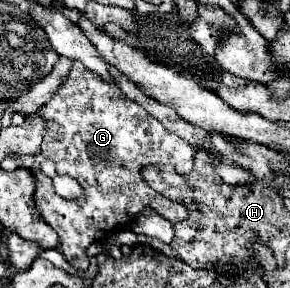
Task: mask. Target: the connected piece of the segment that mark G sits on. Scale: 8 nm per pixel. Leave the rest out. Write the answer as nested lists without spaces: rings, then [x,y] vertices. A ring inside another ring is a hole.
[[[75,61],[65,83],[37,113],[45,121],[45,135],[41,153],[35,155],[31,167],[31,173],[37,179],[33,199],[43,221],[57,231],[61,239],[59,249],[71,267],[85,271],[89,265],[87,247],[101,237],[111,235],[111,229],[129,225],[143,209],[153,209],[171,223],[189,217],[183,203],[153,191],[139,171],[145,163],[169,163],[175,171],[187,173],[193,169],[195,153],[183,139],[165,131],[165,127],[161,127],[161,123],[157,123],[157,119],[153,119],[139,103],[127,99],[117,85],[97,79],[97,75],[85,71],[83,65]],[[45,159],[55,163],[57,175],[77,179],[83,187],[79,199],[63,199],[55,193],[51,177],[39,171],[39,163]]]

